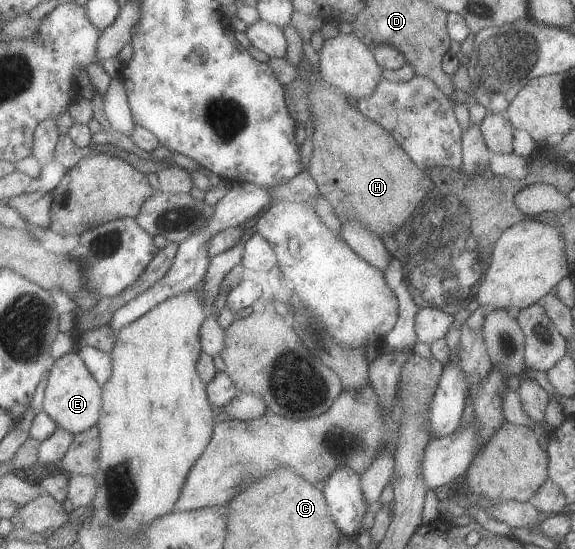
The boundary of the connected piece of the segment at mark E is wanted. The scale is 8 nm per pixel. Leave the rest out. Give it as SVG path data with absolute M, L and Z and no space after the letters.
M79 351L70 352L50 367L44 411L62 428L73 435L91 430L100 423L104 407L103 386L91 374Z

